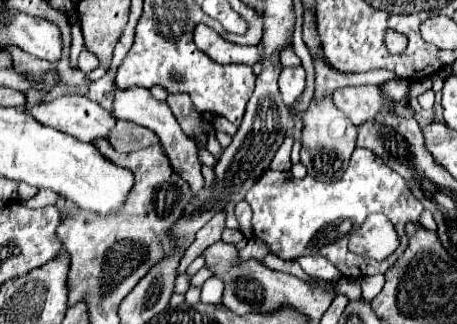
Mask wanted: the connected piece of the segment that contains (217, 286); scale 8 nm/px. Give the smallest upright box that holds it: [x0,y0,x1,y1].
[202,277,224,305]

